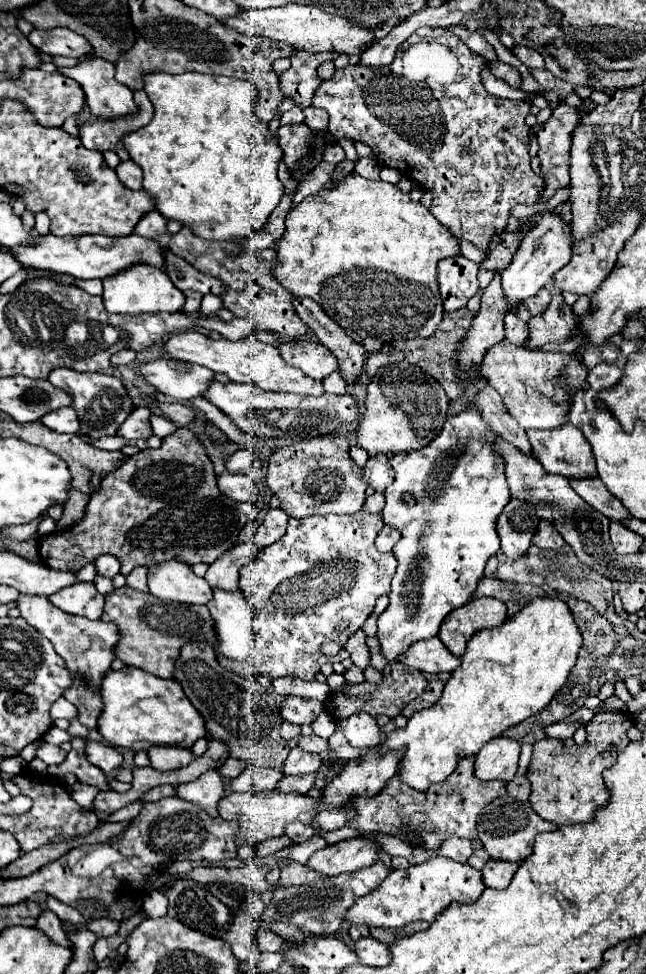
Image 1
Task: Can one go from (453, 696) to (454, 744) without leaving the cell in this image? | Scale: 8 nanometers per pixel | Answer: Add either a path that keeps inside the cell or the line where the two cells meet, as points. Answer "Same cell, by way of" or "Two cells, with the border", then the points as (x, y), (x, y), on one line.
Same cell, by way of (459, 713)

